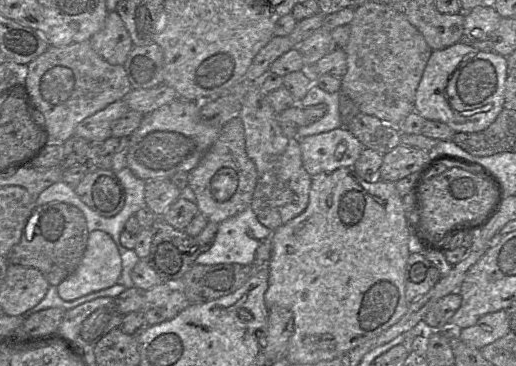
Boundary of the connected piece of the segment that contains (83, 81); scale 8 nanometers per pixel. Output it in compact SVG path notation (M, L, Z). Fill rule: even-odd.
M90 40L63 47L50 46L43 54L23 68L23 78L40 111L44 114L49 133L54 142L64 143L74 136L76 127L86 118L108 105L123 99L131 90L131 84L123 65L112 65L98 55Z

